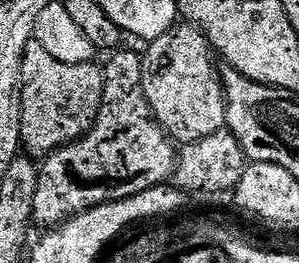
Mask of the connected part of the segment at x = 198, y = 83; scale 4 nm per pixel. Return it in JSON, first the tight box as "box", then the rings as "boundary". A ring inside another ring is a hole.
{"box":[142,24,228,143],"boundary":[[[177,24],[147,43],[145,50],[148,51],[142,54],[144,95],[153,118],[177,143],[200,142],[225,129],[228,104],[222,74],[212,63],[214,51],[199,26]]]}

